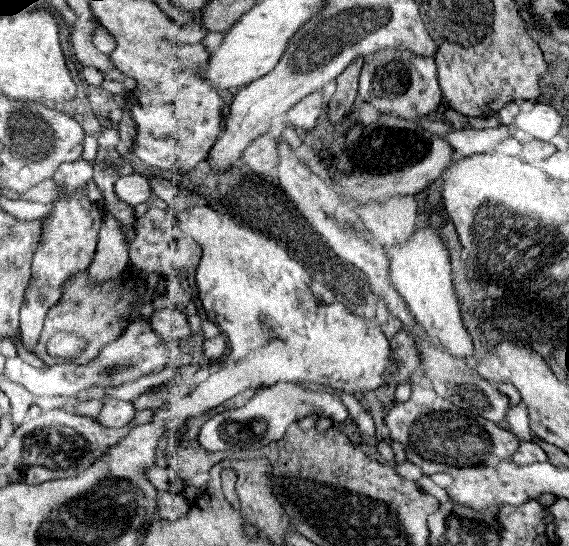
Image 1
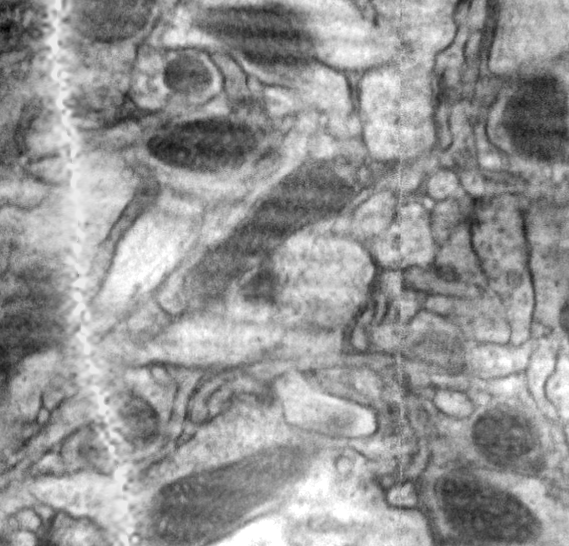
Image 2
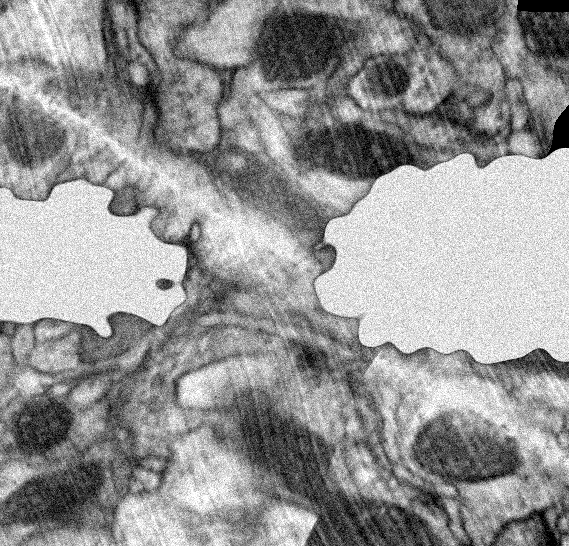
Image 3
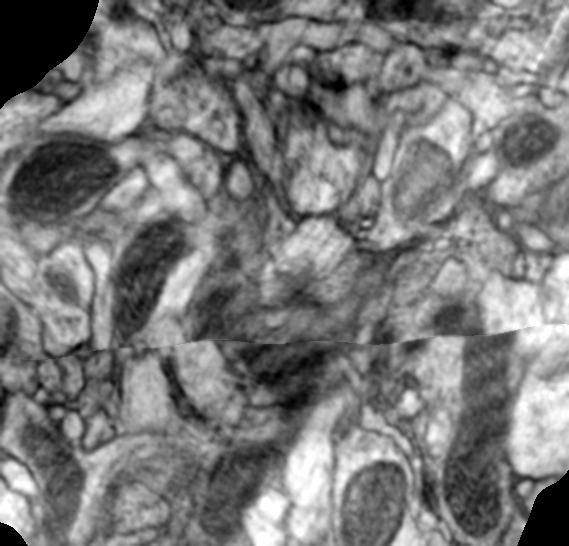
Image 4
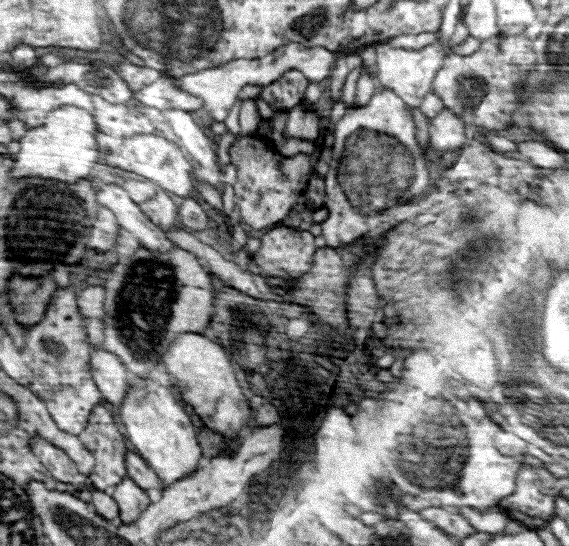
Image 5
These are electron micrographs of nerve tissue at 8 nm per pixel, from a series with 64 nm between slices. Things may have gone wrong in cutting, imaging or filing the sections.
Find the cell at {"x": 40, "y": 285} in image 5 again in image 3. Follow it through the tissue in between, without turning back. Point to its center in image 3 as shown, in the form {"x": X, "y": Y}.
{"x": 354, "y": 62}

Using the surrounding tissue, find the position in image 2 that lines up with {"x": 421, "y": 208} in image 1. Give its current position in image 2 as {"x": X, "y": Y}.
{"x": 150, "y": 199}

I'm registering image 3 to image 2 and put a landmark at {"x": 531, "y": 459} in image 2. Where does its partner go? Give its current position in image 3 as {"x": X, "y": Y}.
{"x": 13, "y": 444}

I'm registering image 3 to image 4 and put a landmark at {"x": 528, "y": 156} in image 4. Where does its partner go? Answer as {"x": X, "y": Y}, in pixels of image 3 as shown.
{"x": 55, "y": 434}

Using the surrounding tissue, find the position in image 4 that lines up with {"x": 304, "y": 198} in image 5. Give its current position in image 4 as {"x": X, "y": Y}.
{"x": 356, "y": 201}

